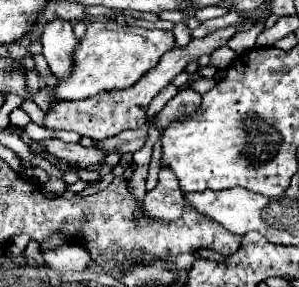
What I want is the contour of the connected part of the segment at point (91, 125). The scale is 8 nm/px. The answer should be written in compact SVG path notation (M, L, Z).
M246 19L242 25L234 25L234 27L226 27L226 29L218 29L214 33L210 33L208 37L202 39L192 39L186 47L176 47L170 53L162 55L162 61L150 69L150 73L146 73L136 85L132 85L130 89L120 89L120 91L110 91L110 93L98 93L94 97L86 97L80 101L58 101L52 105L52 109L46 113L44 117L44 125L48 129L66 129L66 131L76 131L82 137L92 137L96 141L106 139L106 137L114 137L116 133L124 131L124 129L138 129L140 125L146 123L146 109L150 105L150 101L178 75L186 69L188 61L198 59L204 53L212 53L214 49L222 47L228 43L228 39L242 31L242 29L250 29L256 23L256 19Z

